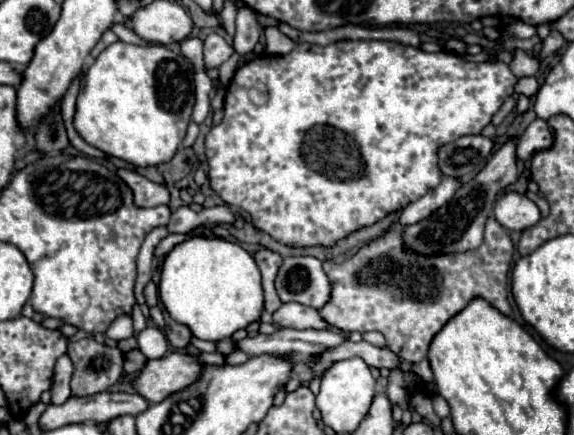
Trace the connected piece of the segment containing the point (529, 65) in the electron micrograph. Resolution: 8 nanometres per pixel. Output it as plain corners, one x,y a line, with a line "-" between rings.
521,50
513,54
513,62
509,64
511,71
517,78
535,76
540,66
541,60
539,58
533,58

